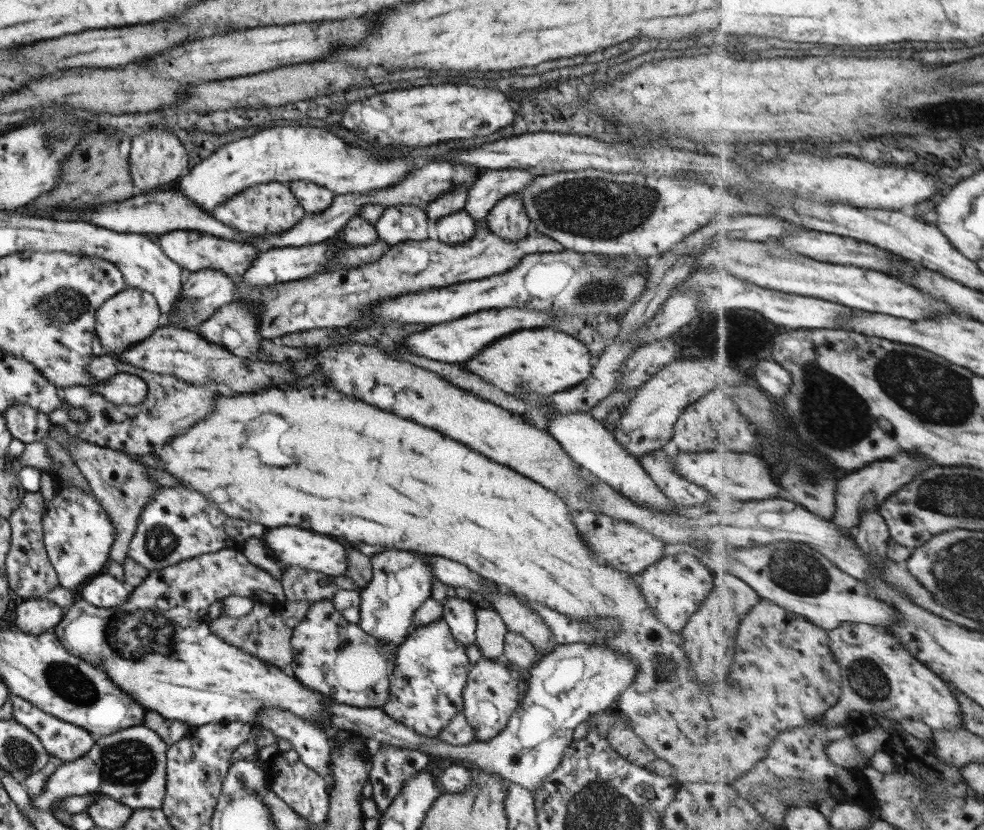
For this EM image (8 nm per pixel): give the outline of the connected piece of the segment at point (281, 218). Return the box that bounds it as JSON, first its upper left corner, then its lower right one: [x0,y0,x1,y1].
[212,182,304,238]

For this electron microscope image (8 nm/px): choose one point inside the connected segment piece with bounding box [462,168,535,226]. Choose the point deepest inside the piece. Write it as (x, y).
(490, 186)

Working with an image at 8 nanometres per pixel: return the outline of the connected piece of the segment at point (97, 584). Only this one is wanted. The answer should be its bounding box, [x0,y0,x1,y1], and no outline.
[81,573,129,608]

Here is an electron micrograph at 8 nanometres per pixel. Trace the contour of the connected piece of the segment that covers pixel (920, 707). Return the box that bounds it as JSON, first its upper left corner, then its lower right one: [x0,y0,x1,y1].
[823,622,964,730]

